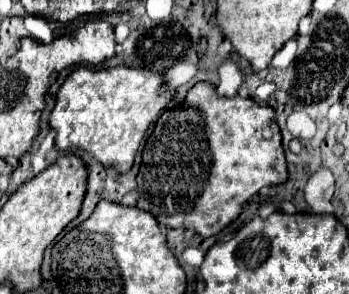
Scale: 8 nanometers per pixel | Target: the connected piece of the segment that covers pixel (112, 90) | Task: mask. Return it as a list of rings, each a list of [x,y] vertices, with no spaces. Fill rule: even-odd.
[[[116,66],[110,70],[74,70],[60,86],[48,124],[54,130],[54,146],[62,152],[84,150],[98,160],[104,170],[126,174],[134,164],[134,154],[166,104],[172,92],[164,90],[162,74]]]

